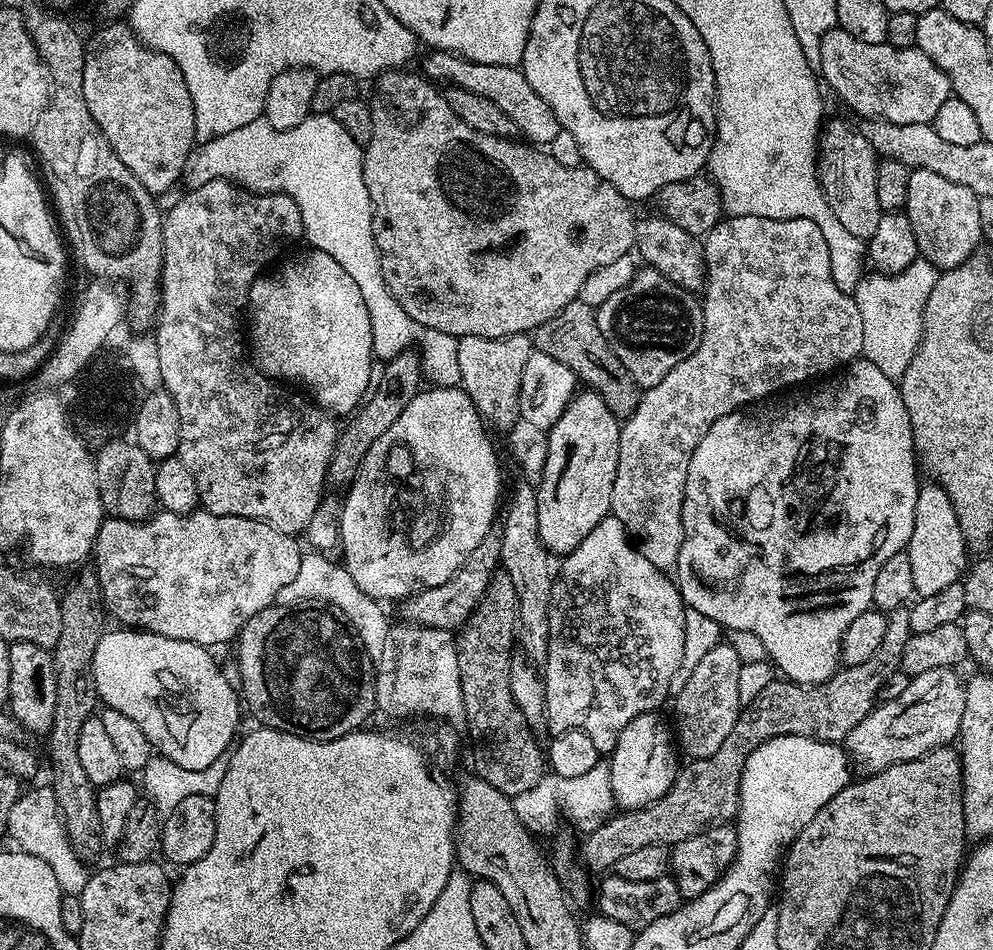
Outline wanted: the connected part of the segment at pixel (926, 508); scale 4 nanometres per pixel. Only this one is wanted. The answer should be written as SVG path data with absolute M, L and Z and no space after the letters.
M924 482L920 485L920 493L918 494L918 502L914 506L914 534L910 534L910 542L906 549L910 558L910 567L914 577L914 593L917 597L929 596L930 594L938 594L938 590L946 590L946 586L954 586L961 583L964 579L964 573L970 563L970 557L967 552L970 552L969 545L964 543L964 535L962 534L962 526L958 526L958 514L954 514L954 506L950 502L950 498L946 494L946 490L940 487L935 482Z

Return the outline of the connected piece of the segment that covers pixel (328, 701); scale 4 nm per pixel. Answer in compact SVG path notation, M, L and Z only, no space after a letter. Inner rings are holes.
M275 603L272 607L262 610L258 614L254 614L254 618L250 618L250 622L246 622L246 626L240 631L240 635L234 641L236 653L234 659L238 664L242 674L242 700L245 705L248 704L256 711L256 716L261 725L265 728L273 728L274 730L282 730L289 732L295 736L301 736L307 740L337 740L350 732L361 729L363 724L373 712L376 710L376 685L374 664L371 658L367 656L361 648L358 638L353 633L346 615L342 610L338 610L329 606L295 606L280 605Z

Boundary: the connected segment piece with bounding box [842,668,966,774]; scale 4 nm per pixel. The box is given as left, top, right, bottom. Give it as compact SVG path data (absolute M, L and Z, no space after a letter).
M956 668L926 670L922 674L911 677L905 692L898 694L898 698L890 698L877 703L871 714L862 722L858 722L858 726L854 726L854 730L850 730L850 734L842 741L849 761L857 769L865 768L863 771L871 774L880 772L883 768L889 768L890 765L898 762L922 758L935 748L951 745L959 737L962 726L962 709L966 706L965 681L962 676L960 680L958 673Z

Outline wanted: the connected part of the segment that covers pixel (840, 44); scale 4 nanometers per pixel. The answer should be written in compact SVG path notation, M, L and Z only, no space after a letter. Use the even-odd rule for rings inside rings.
M839 26L822 38L818 72L823 83L828 83L836 91L838 99L853 108L860 118L869 120L931 124L942 102L953 95L950 78L922 49L895 48L887 42L862 42L854 38L854 34L846 34L846 30Z

